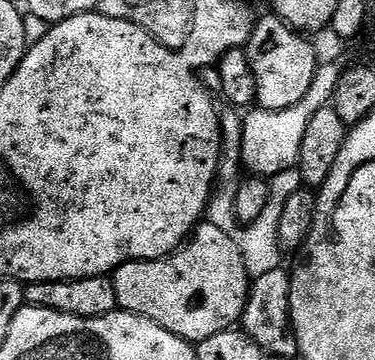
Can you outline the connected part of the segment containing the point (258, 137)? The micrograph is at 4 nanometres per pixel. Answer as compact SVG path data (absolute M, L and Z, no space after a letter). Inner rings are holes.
M336 60L330 61L329 64L321 63L317 67L314 82L310 82L310 90L306 94L306 98L302 98L302 102L277 112L257 107L243 117L244 133L242 134L241 158L243 167L253 177L273 178L280 171L286 171L288 168L299 165L302 138L306 135L306 125L310 123L310 118L314 118L314 114L318 114L318 110L329 107L344 69L345 65L339 64Z

